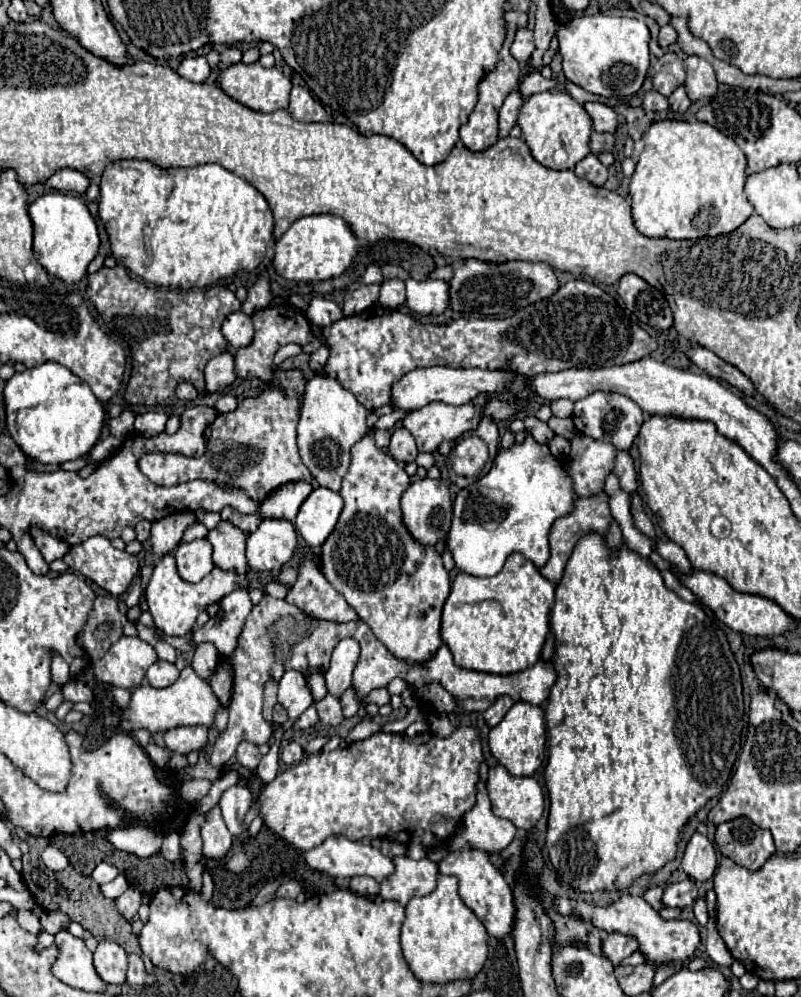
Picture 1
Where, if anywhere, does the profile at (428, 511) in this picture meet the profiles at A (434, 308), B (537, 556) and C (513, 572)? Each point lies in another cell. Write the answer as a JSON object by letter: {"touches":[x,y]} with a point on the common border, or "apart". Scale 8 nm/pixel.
{"A":"apart","B":{"touches":[452,517]},"C":"apart"}

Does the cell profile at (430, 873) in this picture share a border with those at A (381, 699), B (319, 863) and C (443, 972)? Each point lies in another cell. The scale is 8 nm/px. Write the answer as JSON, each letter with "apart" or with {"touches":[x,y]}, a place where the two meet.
{"A":"apart","B":{"touches":[391,872]},"C":{"touches":[424,895]}}

